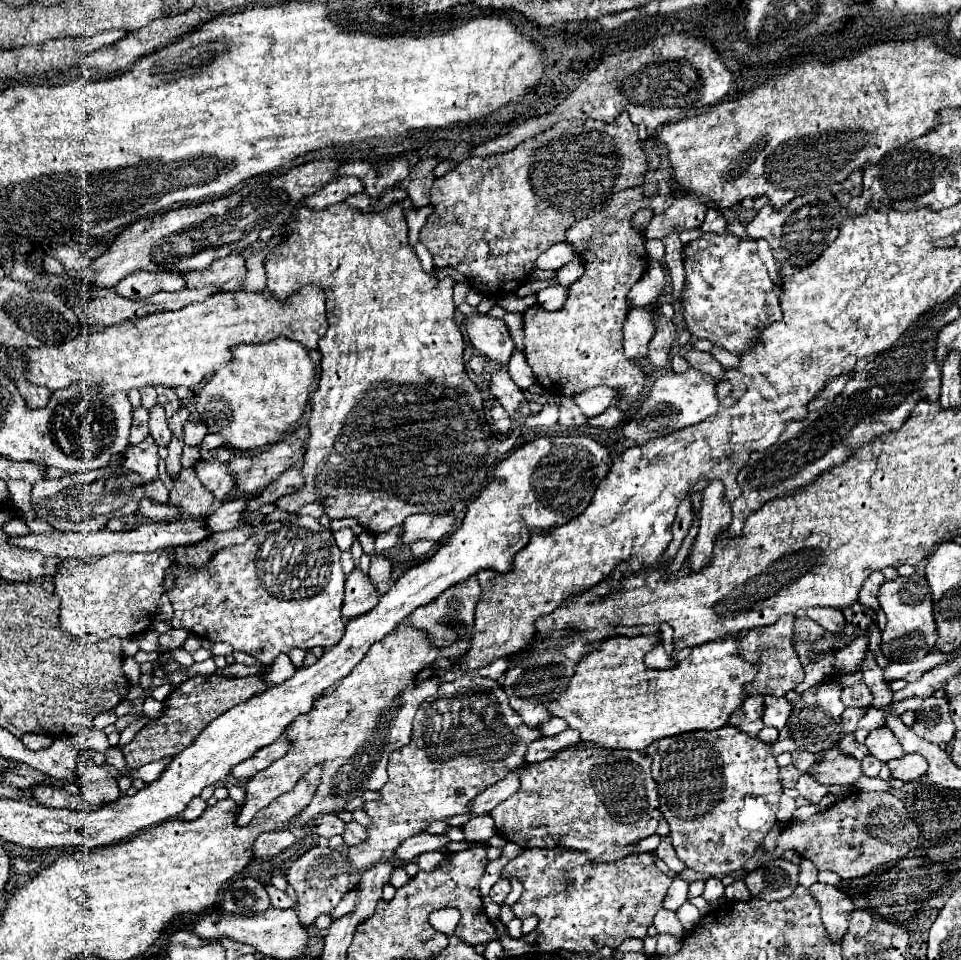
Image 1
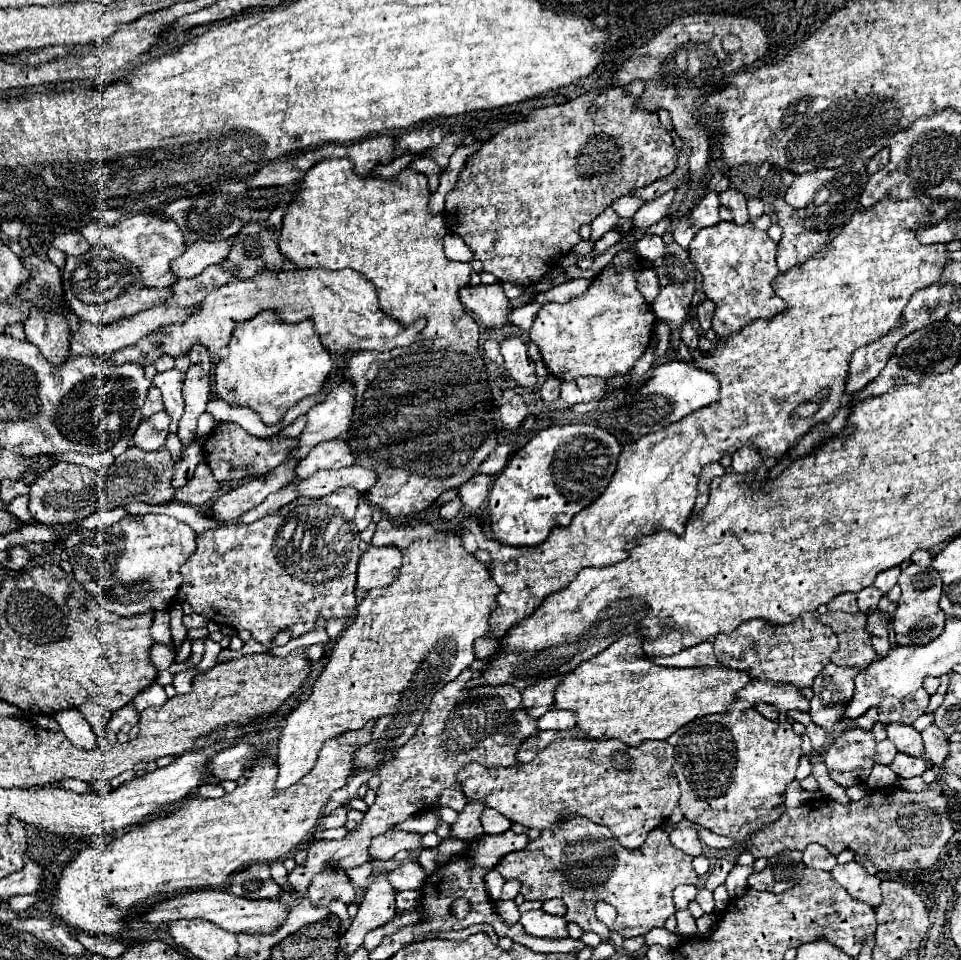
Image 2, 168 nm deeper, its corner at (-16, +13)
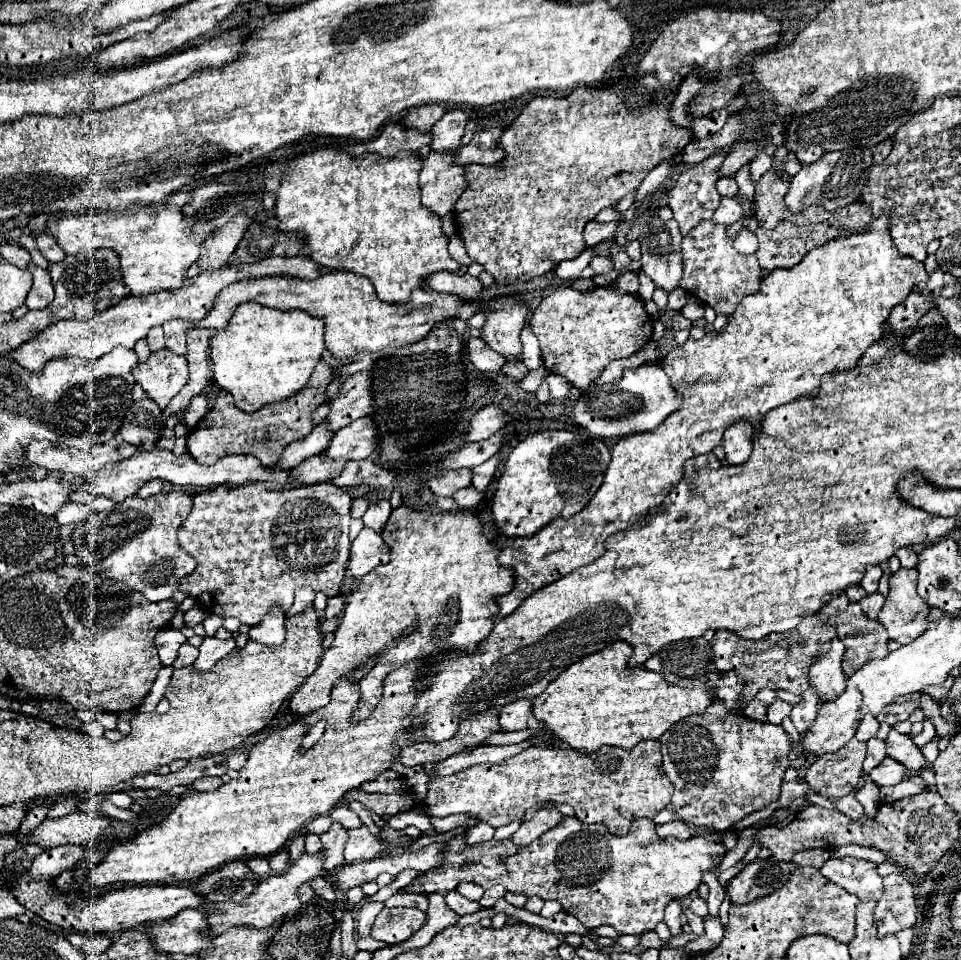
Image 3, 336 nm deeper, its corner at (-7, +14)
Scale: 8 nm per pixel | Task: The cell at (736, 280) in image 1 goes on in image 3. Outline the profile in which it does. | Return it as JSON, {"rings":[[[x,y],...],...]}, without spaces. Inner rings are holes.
{"rings":[[[713,220],[699,222],[687,236],[683,236],[683,278],[681,288],[701,302],[711,306],[717,314],[733,316],[739,302],[761,288],[761,266],[755,254],[741,254],[735,250],[735,236],[727,234],[727,226],[713,224]]]}

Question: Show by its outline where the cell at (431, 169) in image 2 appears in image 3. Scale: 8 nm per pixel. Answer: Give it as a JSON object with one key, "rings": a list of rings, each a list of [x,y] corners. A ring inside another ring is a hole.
{"rings":[[[429,152],[429,156],[423,160],[425,165],[420,171],[421,201],[424,206],[437,216],[451,214],[451,208],[455,206],[457,198],[461,196],[465,184],[463,184],[463,166],[453,164],[453,154],[439,154]]]}

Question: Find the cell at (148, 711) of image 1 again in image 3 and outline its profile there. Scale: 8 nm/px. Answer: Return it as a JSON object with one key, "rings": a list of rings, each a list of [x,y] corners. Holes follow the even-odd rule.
{"rings":[[[205,638],[199,646],[199,658],[193,662],[193,668],[197,672],[207,672],[213,668],[213,664],[221,658],[225,658],[235,648],[235,640],[217,640],[217,638]]]}

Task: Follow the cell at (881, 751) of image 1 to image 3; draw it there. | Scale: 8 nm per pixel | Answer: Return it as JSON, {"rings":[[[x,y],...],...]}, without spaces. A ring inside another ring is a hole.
{"rings":[[[895,728],[889,732],[889,736],[887,736],[887,754],[893,758],[893,760],[897,760],[897,762],[901,762],[907,770],[911,770],[911,772],[919,772],[919,770],[923,770],[923,766],[925,766],[925,758],[923,758],[923,754],[921,754],[921,750],[915,746],[915,742],[911,740],[911,736],[909,734],[901,734],[901,732],[897,732]]]}

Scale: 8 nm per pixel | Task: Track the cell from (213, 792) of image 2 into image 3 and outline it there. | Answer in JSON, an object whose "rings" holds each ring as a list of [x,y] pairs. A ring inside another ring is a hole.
{"rings":[[[201,778],[201,780],[193,782],[193,790],[197,790],[197,792],[209,792],[209,790],[219,788],[221,784],[223,784],[221,778]]]}

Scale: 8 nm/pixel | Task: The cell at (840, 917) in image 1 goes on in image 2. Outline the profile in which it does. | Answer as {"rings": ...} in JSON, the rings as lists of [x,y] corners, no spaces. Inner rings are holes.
{"rings":[[[850,861],[846,865],[836,865],[832,875],[858,901],[864,901],[872,907],[880,905],[880,901],[882,901],[880,883],[882,883],[882,879],[878,875],[870,875],[862,863]]]}

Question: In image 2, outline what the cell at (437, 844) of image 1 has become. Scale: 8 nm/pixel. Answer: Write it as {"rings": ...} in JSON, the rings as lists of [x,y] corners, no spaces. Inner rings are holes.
{"rings":[[[388,831],[380,837],[376,837],[376,841],[372,841],[372,859],[374,861],[390,861],[398,851],[412,851],[422,847],[420,841],[422,835],[418,833],[406,833],[406,831]]]}

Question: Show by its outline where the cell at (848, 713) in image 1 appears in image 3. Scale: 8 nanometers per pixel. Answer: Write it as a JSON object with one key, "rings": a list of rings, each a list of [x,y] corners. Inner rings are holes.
{"rings":[[[865,716],[865,718],[859,722],[859,728],[857,728],[857,732],[855,732],[855,738],[867,742],[869,738],[873,738],[873,736],[877,734],[877,728],[879,728],[879,722],[875,720],[875,716]]]}

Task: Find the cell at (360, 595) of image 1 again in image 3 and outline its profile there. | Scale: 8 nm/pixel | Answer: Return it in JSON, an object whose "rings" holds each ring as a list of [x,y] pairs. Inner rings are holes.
{"rings":[[[363,528],[361,534],[351,542],[351,556],[347,568],[353,578],[363,578],[377,566],[387,564],[389,558],[391,548],[383,542],[381,534],[371,528]]]}

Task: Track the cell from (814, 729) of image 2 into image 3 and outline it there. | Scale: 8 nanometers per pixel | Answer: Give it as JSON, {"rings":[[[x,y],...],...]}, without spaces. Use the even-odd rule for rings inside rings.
{"rings":[[[807,688],[807,692],[803,692],[803,696],[801,696],[801,702],[791,710],[791,720],[793,720],[795,728],[799,730],[799,734],[805,734],[809,724],[815,722],[817,708],[819,708],[819,696],[815,690]]]}

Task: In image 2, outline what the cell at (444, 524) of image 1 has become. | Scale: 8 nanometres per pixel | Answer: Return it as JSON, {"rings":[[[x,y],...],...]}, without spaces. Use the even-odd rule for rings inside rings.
{"rings":[[[474,475],[468,483],[460,487],[458,497],[462,499],[464,515],[474,515],[480,511],[480,505],[486,501],[488,491],[490,491],[490,475]]]}

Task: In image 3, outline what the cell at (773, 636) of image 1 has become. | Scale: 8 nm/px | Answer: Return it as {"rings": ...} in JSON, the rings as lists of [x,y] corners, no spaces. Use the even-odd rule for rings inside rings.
{"rings":[[[817,614],[803,618],[797,628],[781,634],[769,634],[757,642],[743,640],[727,630],[717,630],[711,640],[711,650],[715,652],[715,666],[719,672],[735,670],[737,676],[745,682],[741,692],[743,702],[751,702],[761,688],[785,690],[791,694],[803,694],[807,686],[809,668],[819,654],[821,646],[836,636],[833,626],[827,626]]]}

